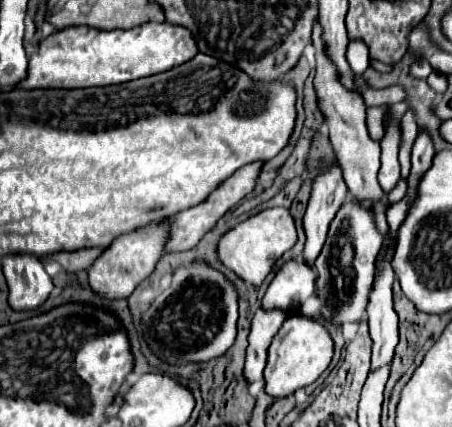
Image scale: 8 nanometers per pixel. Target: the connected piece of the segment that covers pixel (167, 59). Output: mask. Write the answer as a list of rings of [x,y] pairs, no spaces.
[[[145,23],[127,31],[99,31],[93,27],[67,27],[55,31],[39,43],[39,51],[29,57],[27,77],[17,85],[23,89],[85,89],[119,85],[147,75],[155,75],[175,65],[183,65],[197,53],[191,31],[169,23]]]

